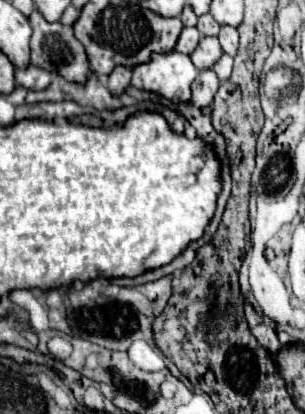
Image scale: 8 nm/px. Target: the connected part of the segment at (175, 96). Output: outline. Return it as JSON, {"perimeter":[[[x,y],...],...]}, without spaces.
{"perimeter":[[[180,52],[152,54],[148,64],[140,64],[132,70],[132,86],[154,92],[172,104],[186,104],[190,102],[190,86],[196,76],[198,70],[190,56]]]}

